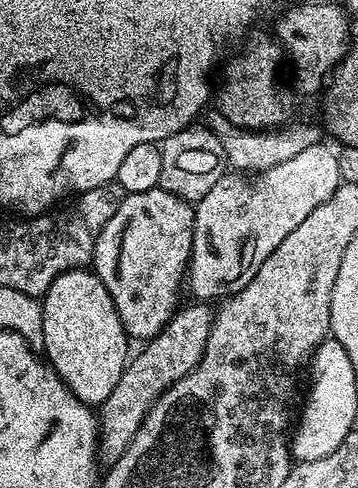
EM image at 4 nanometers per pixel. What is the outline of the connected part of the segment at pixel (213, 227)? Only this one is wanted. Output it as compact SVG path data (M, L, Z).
M327 143L306 148L298 152L285 163L259 172L227 171L217 183L213 183L213 191L194 206L195 226L193 227L193 243L191 244L190 280L195 280L195 289L203 293L211 285L211 273L215 273L223 265L224 294L230 295L241 291L257 275L261 263L273 255L277 243L294 231L321 203L329 199L340 185L339 154Z

